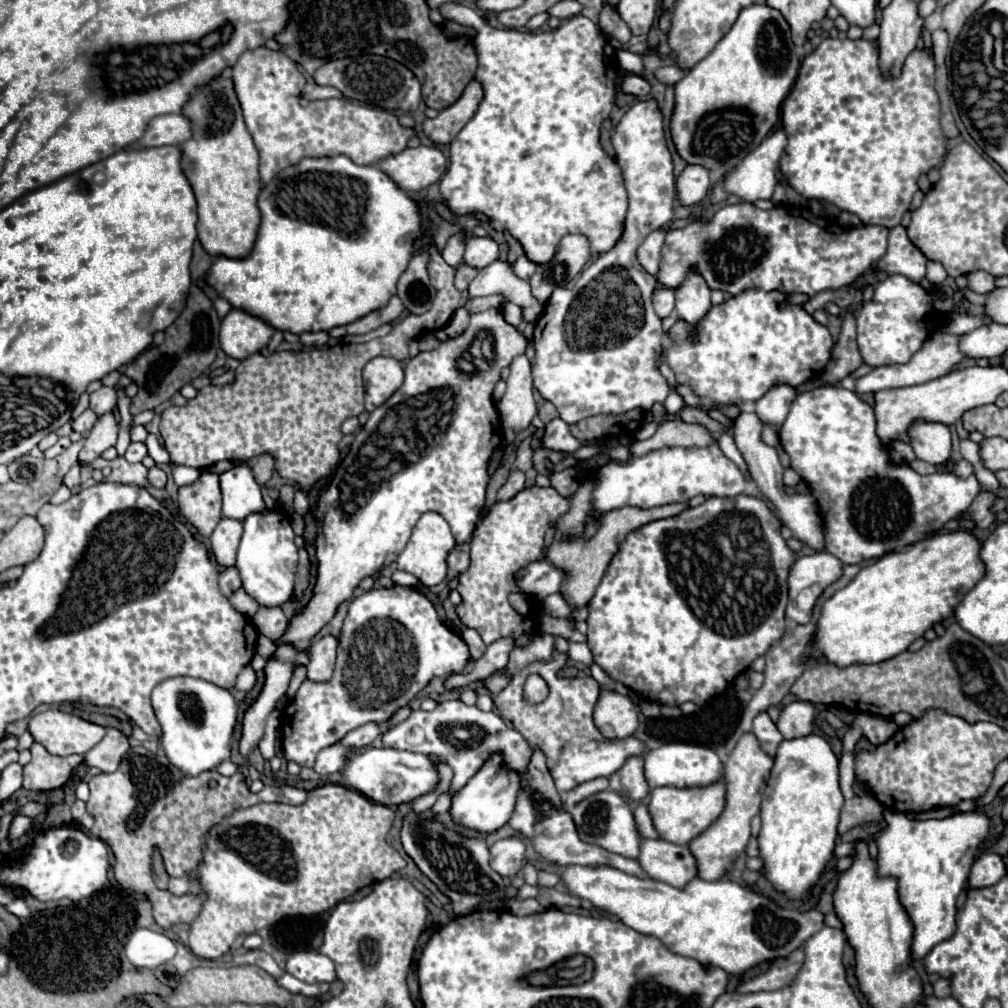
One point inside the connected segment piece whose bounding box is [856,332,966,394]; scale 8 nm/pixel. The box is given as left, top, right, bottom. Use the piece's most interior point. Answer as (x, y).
(940, 354)

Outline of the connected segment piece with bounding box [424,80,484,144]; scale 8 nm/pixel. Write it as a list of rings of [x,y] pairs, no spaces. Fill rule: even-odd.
[[[470,80],[464,88],[462,96],[448,108],[440,110],[434,120],[424,122],[424,134],[436,144],[448,144],[454,136],[468,124],[468,120],[476,114],[480,100],[484,98],[484,88],[478,80]]]

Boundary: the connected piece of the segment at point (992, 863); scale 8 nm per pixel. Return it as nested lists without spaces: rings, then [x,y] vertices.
[[[980,854],[972,864],[968,876],[968,888],[986,888],[1006,876],[1004,862],[998,854]]]

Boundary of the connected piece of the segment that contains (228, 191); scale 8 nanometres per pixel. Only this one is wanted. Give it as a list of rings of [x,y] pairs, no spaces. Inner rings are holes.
[[[214,78],[212,84],[202,86],[194,92],[192,100],[184,108],[184,116],[190,118],[194,136],[182,144],[182,170],[190,180],[196,200],[198,200],[198,238],[202,248],[210,256],[232,256],[244,258],[256,242],[256,232],[260,228],[260,208],[256,196],[260,194],[260,174],[258,174],[258,150],[246,130],[240,104],[236,100],[230,78]]]

